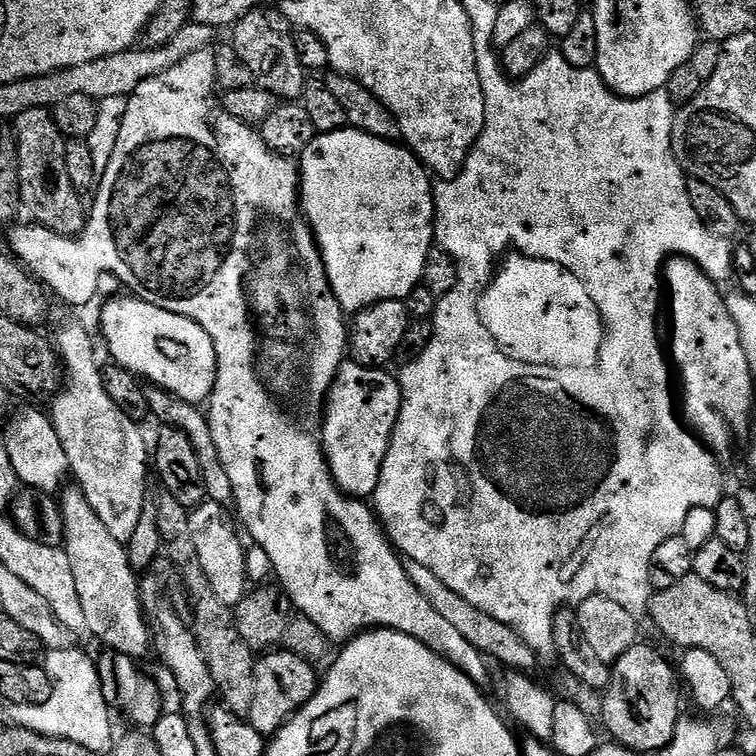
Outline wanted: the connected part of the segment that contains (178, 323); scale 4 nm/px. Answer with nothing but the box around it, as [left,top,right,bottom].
[100,295,216,405]

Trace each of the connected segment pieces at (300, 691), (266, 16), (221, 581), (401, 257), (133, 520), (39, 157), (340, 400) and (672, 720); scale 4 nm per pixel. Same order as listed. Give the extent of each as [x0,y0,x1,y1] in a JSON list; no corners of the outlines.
[[246,650,318,738],[230,6,306,102],[188,499,250,609],[298,127,436,313],[50,324,150,542],[14,108,86,236],[322,362,400,498],[603,642,682,754]]

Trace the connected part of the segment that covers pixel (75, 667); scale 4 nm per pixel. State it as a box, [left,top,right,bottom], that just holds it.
[15,646,114,754]

